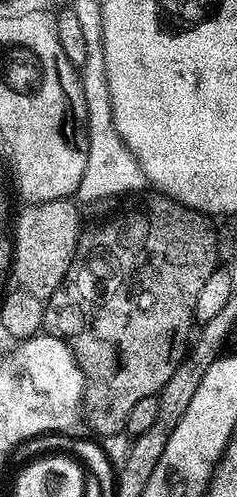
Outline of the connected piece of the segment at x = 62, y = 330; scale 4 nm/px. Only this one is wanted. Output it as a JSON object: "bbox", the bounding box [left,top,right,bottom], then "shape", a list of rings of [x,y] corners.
{"bbox":[43,214,220,438],"shape":[[[206,214],[193,217],[191,221],[193,221],[193,227],[189,227],[191,257],[195,261],[191,261],[191,265],[175,265],[173,269],[169,269],[169,275],[173,275],[175,271],[175,275],[179,277],[163,279],[161,287],[159,285],[149,287],[149,291],[143,293],[145,297],[133,297],[133,287],[121,287],[115,272],[115,301],[91,303],[93,301],[91,295],[103,291],[103,289],[93,289],[97,285],[93,285],[93,277],[91,277],[91,260],[96,257],[96,253],[87,253],[87,245],[79,245],[75,249],[75,257],[71,261],[65,279],[57,287],[55,294],[46,298],[43,329],[54,337],[63,338],[75,357],[76,365],[83,376],[81,417],[85,425],[87,421],[88,427],[96,433],[92,433],[96,438],[115,437],[119,432],[122,434],[127,427],[129,411],[133,411],[133,407],[141,399],[149,399],[162,391],[185,356],[184,350],[189,345],[187,336],[191,333],[191,324],[195,325],[197,321],[195,317],[197,297],[209,275],[220,264],[217,255],[216,222]]]}

